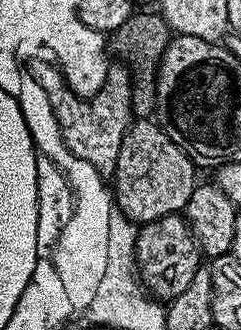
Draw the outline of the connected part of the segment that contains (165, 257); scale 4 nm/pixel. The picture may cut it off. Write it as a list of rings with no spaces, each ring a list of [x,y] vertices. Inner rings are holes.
[[[170,214],[139,226],[136,264],[144,287],[159,300],[171,301],[192,283],[202,261],[194,235],[181,214]],[[162,298],[162,299],[161,299]]]

